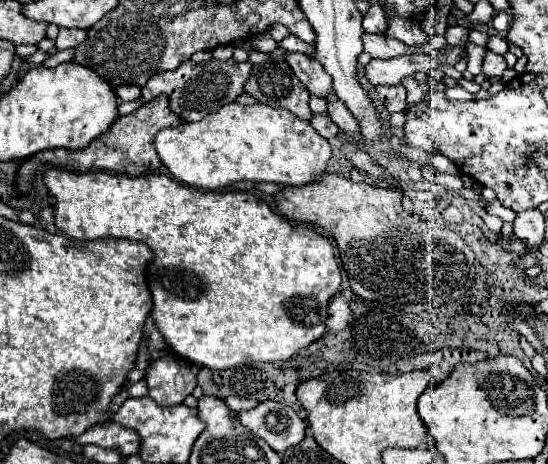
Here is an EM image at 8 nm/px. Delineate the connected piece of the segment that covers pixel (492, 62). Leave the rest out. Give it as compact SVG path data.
M486 51L482 61L482 73L486 77L500 77L506 71L506 61L502 55L496 55L492 51Z

